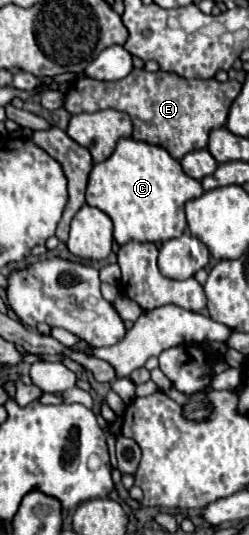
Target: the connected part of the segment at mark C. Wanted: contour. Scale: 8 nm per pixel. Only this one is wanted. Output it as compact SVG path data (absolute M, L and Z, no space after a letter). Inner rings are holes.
M120 139L114 153L102 161L102 163L94 163L92 167L92 175L88 177L88 191L86 191L86 203L90 207L96 207L100 211L104 211L112 223L114 223L114 241L118 245L124 245L128 241L152 241L152 243L162 243L168 241L172 237L180 237L186 229L186 217L184 217L184 205L190 199L196 199L204 193L200 181L188 177L180 163L176 159L172 159L172 155L168 155L168 151L164 151L158 145L150 145L150 143L142 143L142 141L134 141L134 139Z

